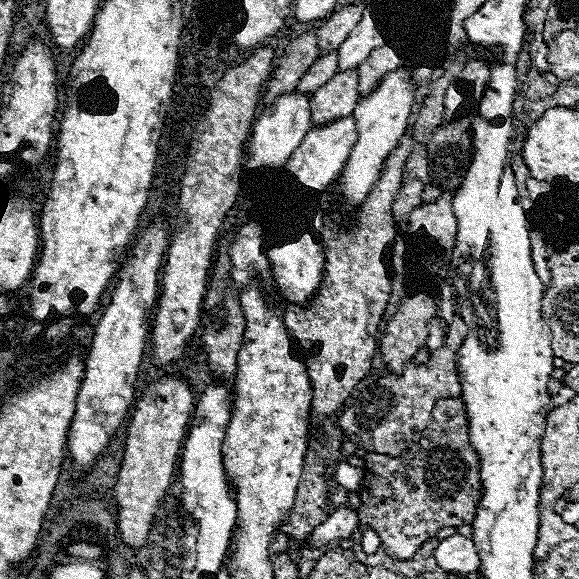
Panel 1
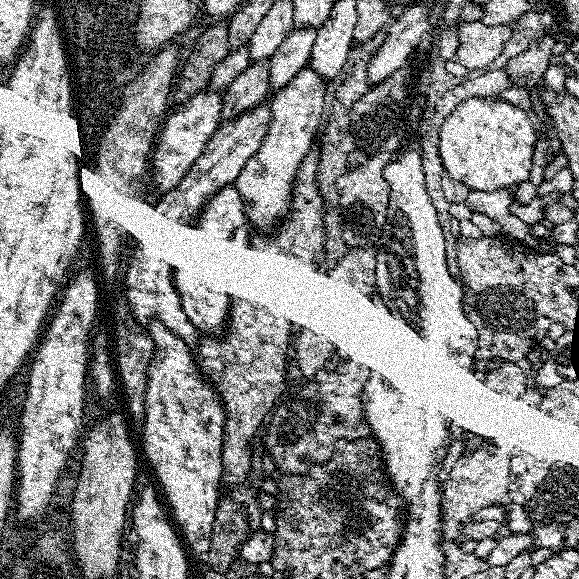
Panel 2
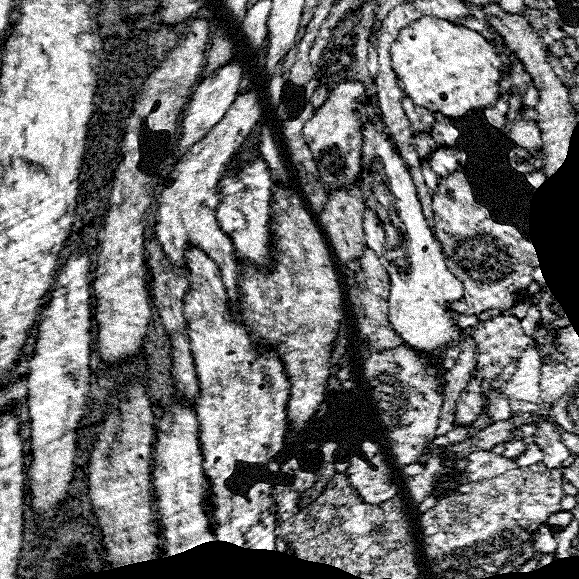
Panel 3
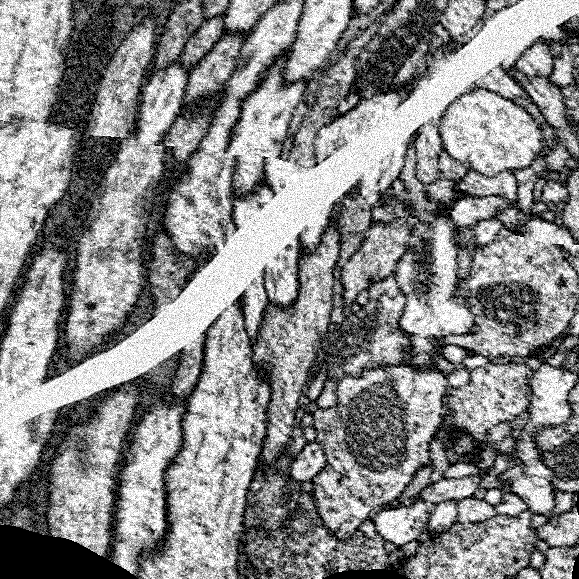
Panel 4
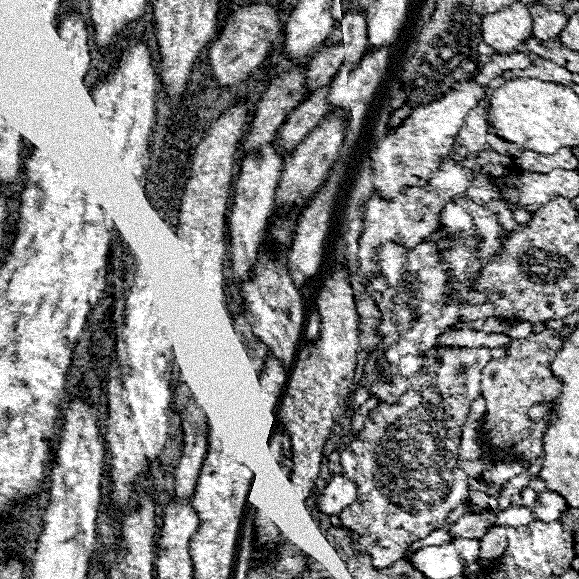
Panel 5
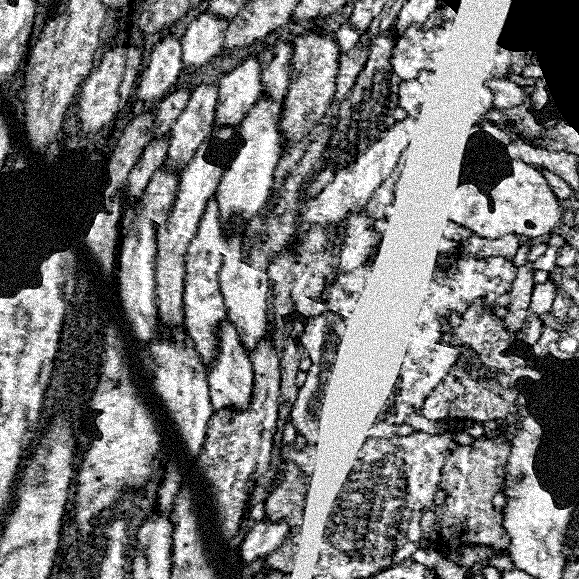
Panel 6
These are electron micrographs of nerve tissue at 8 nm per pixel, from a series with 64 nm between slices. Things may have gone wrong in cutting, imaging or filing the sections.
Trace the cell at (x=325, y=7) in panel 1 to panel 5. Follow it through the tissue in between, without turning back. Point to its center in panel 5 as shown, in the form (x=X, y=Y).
(x=311, y=23)

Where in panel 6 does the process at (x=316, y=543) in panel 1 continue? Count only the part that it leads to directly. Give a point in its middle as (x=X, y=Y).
(x=266, y=537)

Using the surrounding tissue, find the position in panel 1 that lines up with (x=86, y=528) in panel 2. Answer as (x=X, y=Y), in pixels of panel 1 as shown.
(x=125, y=514)

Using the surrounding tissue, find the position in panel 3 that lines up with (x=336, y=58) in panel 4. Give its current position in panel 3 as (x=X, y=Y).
(x=297, y=59)

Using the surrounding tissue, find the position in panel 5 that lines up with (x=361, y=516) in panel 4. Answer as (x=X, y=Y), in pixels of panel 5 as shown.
(x=395, y=554)

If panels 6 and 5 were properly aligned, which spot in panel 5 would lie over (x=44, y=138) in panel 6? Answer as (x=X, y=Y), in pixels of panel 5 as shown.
(x=174, y=103)

